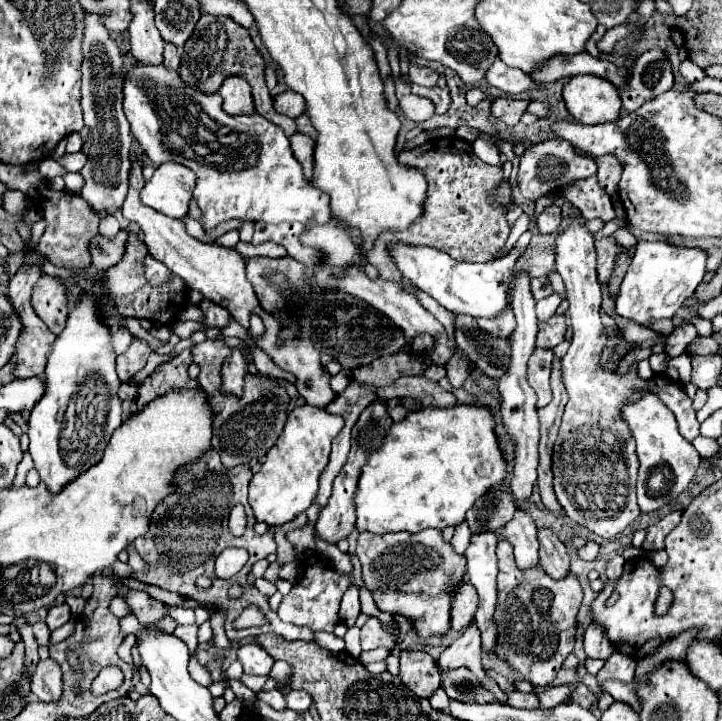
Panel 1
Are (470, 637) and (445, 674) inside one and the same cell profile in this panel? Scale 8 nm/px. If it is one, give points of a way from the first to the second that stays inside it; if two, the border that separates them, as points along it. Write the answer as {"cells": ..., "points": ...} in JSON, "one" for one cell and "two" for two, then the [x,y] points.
{"cells":"two","points":[[439,659],[440,665],[444,669],[469,667],[472,673],[475,673],[479,683],[487,691],[493,693],[499,701]]}

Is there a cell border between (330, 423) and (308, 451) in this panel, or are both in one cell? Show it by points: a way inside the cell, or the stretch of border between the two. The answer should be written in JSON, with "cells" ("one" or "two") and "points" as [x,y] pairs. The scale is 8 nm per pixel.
{"cells":"one","points":[[316,437]]}

